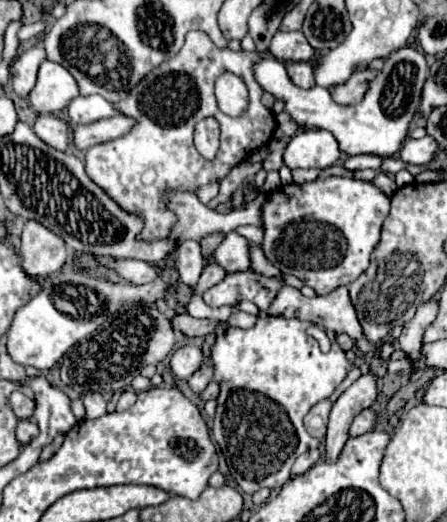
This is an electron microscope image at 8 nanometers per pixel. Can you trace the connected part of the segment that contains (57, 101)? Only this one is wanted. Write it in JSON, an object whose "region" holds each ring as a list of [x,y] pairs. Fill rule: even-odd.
{"region":[[[43,61],[43,65],[39,67],[39,77],[37,77],[37,85],[35,89],[29,93],[29,105],[39,111],[39,113],[57,113],[61,109],[65,109],[69,105],[71,99],[79,97],[79,85],[73,79],[73,75],[59,63],[53,61]]]}

